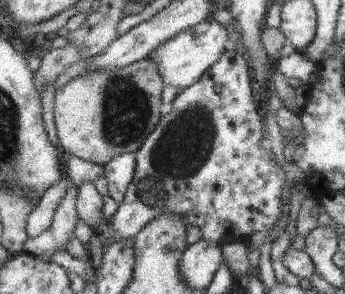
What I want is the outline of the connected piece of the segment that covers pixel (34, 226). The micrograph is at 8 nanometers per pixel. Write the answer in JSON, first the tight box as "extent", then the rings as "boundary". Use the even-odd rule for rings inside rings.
{"extent":[25,176,70,239],"boundary":[[[70,176],[64,179],[60,178],[59,182],[55,182],[43,194],[37,208],[27,216],[25,232],[28,239],[37,238],[51,227],[56,208],[65,196],[65,190],[70,182]]]}

